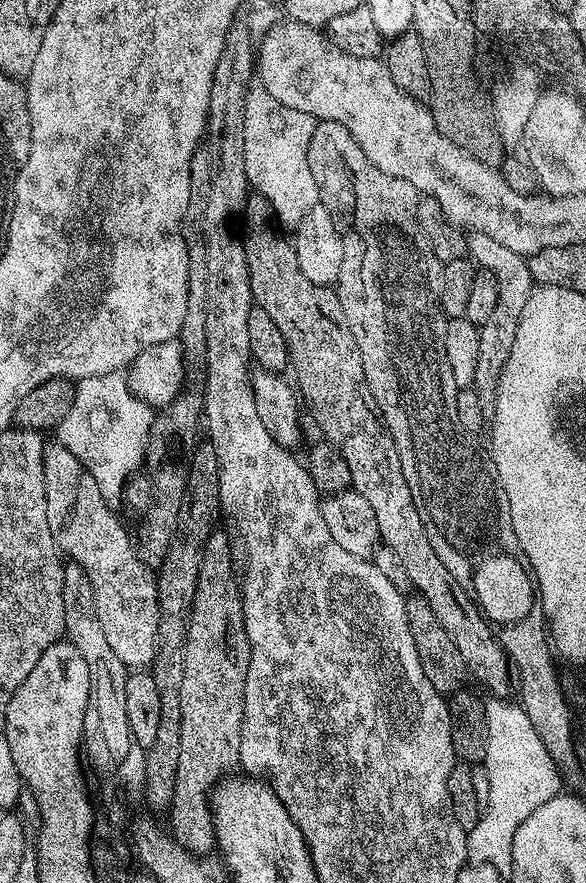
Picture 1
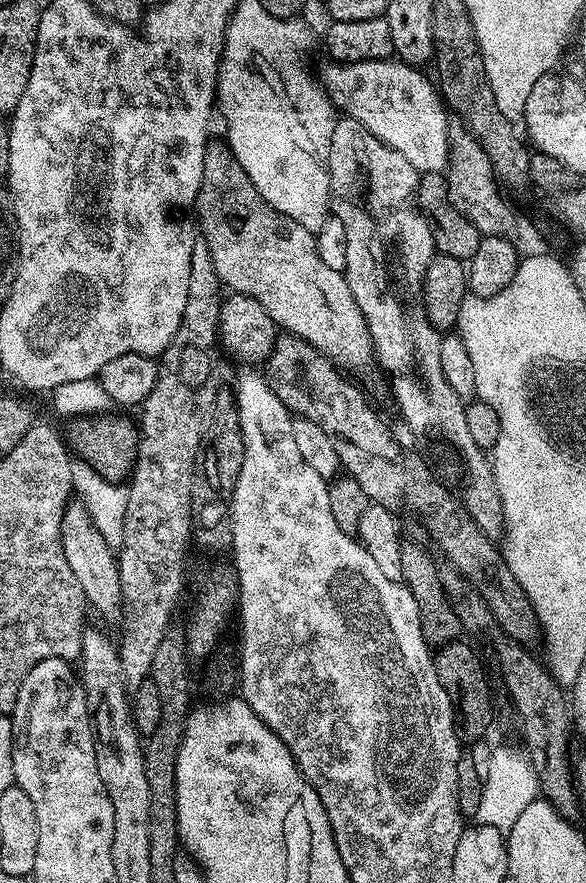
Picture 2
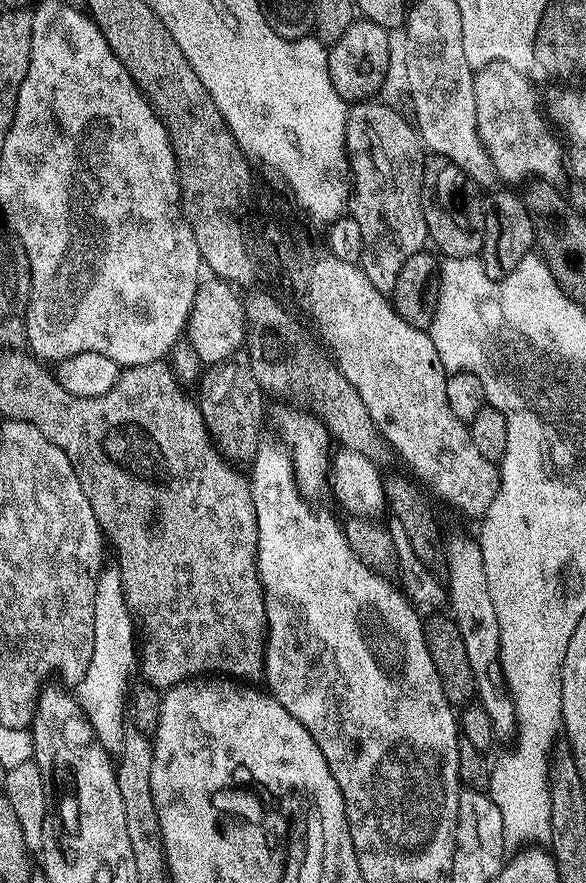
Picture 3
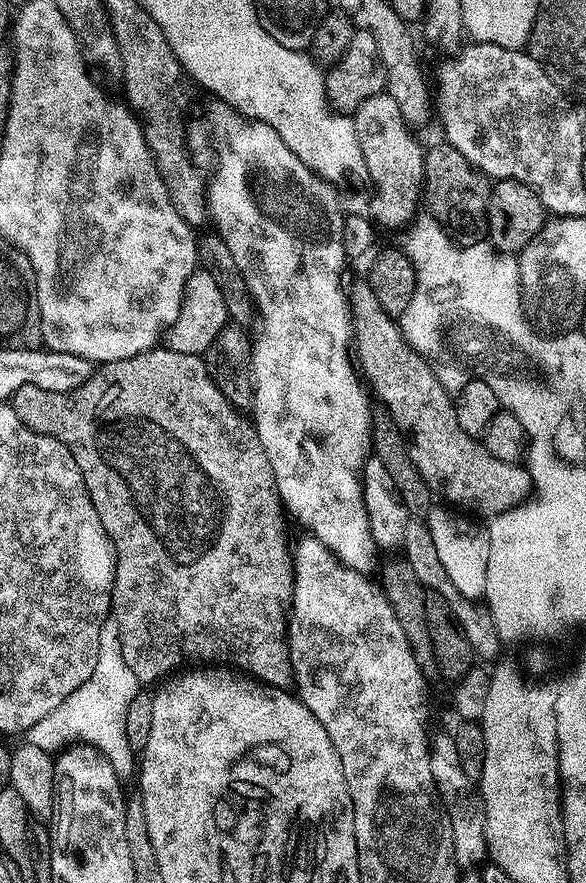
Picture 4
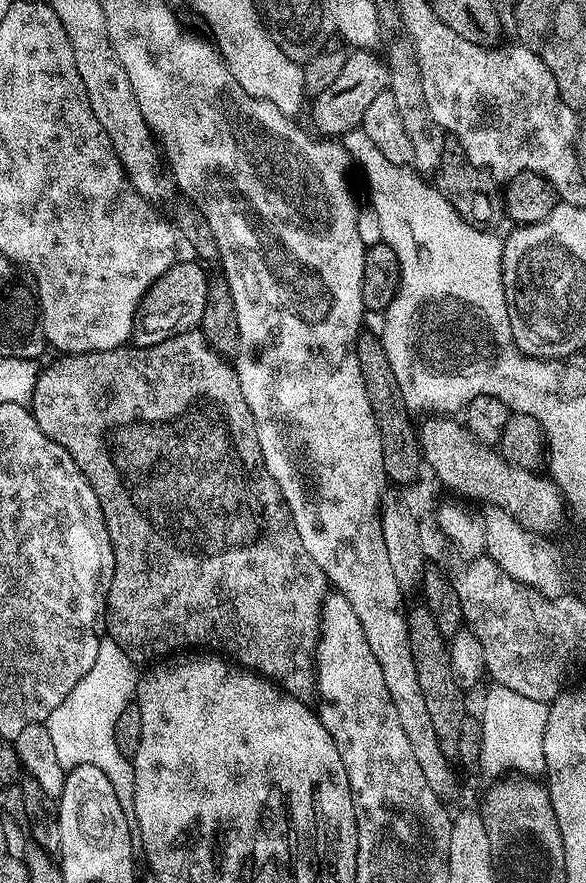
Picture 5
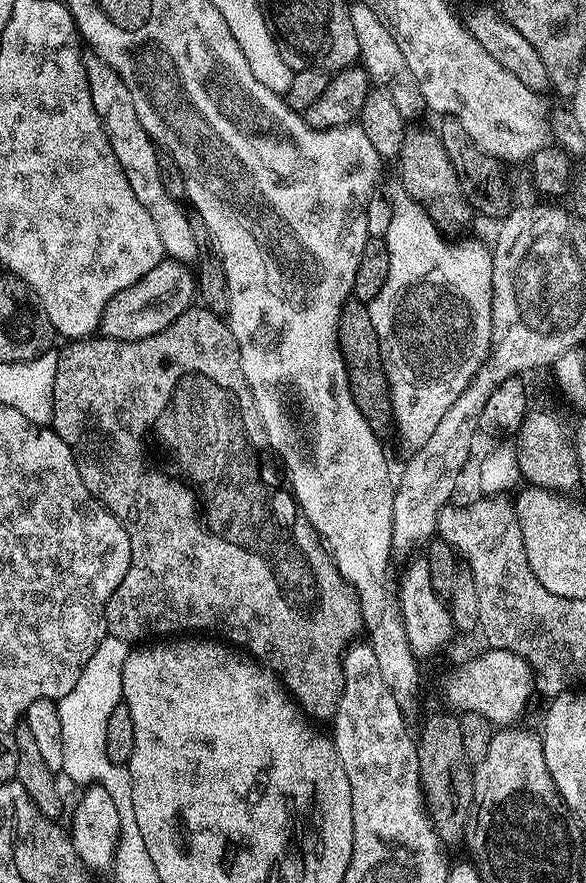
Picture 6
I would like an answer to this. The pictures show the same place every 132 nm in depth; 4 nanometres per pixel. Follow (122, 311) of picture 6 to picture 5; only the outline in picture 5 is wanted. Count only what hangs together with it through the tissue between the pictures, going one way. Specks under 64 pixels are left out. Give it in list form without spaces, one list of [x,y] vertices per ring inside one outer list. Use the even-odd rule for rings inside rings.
[[[181,259],[172,265],[162,278],[150,286],[150,290],[136,307],[136,317],[132,322],[131,343],[137,348],[154,346],[180,332],[191,332],[197,327],[207,304],[209,273],[204,273],[195,259]]]

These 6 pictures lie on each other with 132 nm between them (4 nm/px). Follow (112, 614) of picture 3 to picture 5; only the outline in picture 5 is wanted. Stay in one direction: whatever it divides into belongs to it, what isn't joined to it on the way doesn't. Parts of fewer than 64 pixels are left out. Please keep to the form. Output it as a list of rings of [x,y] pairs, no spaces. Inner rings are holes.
[[[110,638],[101,639],[98,646],[98,658],[90,666],[90,674],[66,694],[62,706],[58,706],[48,715],[47,725],[50,739],[54,742],[54,751],[58,753],[58,762],[65,770],[82,766],[98,766],[106,778],[115,784],[116,791],[128,794],[132,791],[132,762],[118,750],[114,742],[114,726],[118,726],[118,714],[133,703],[138,679],[137,665],[128,657],[126,650]]]

